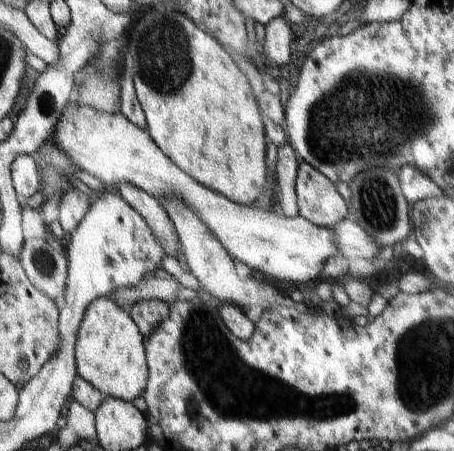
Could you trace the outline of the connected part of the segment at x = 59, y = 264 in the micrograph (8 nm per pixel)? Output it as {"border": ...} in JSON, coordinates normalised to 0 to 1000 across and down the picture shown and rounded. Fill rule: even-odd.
{"border":[[[55,530],[42,570],[57,614],[132,687],[141,676],[150,581],[139,557],[99,530]]]}

